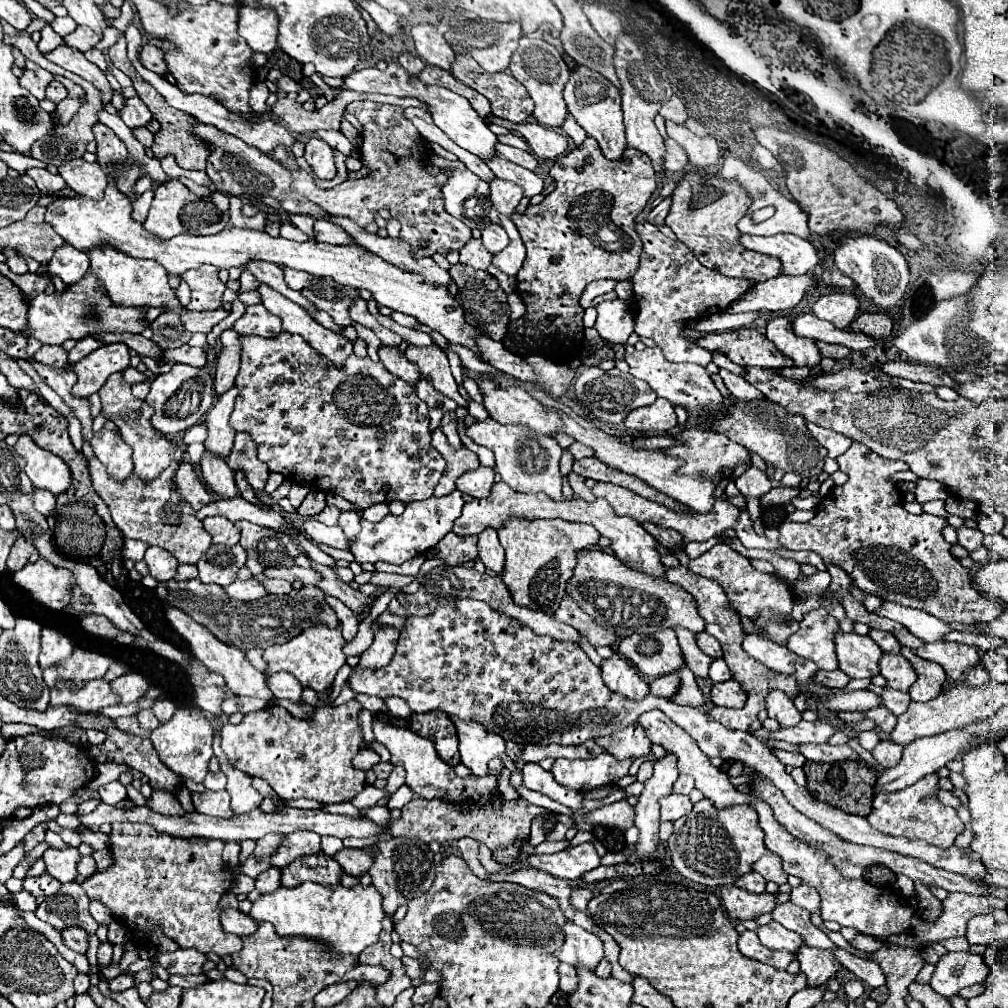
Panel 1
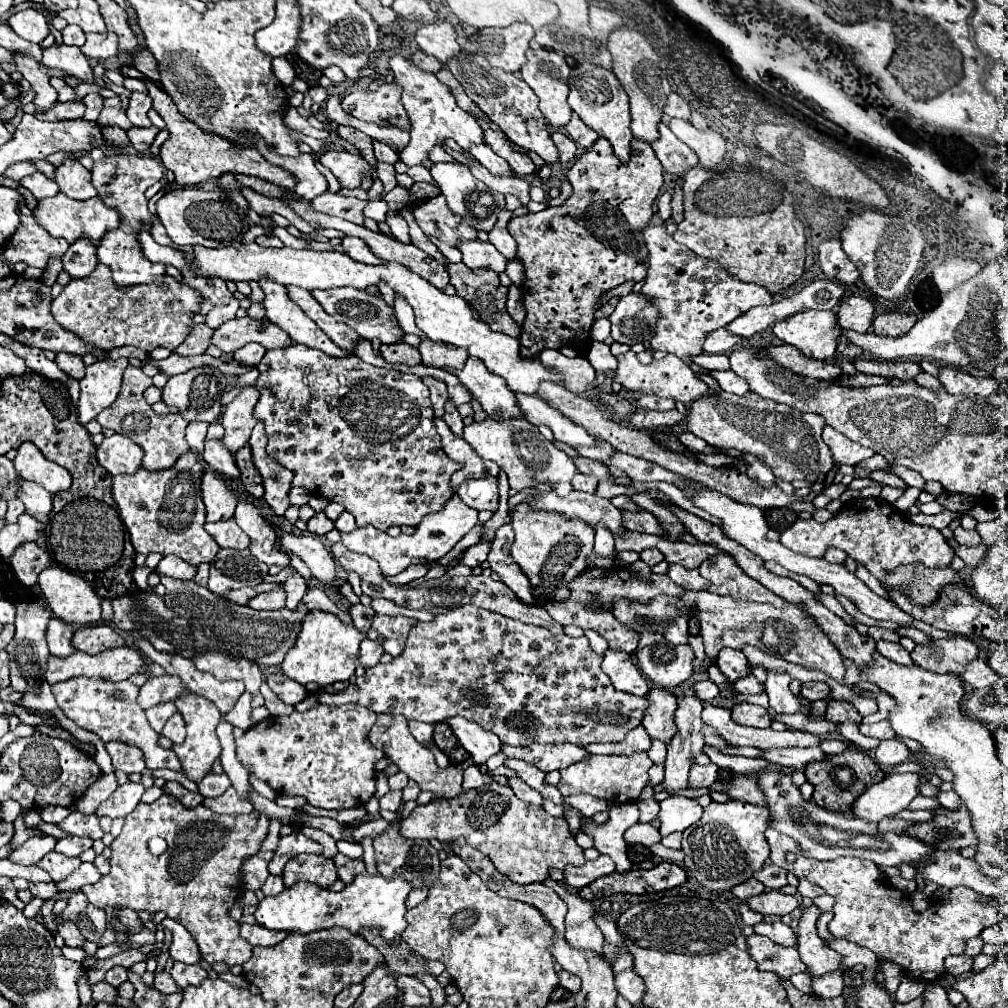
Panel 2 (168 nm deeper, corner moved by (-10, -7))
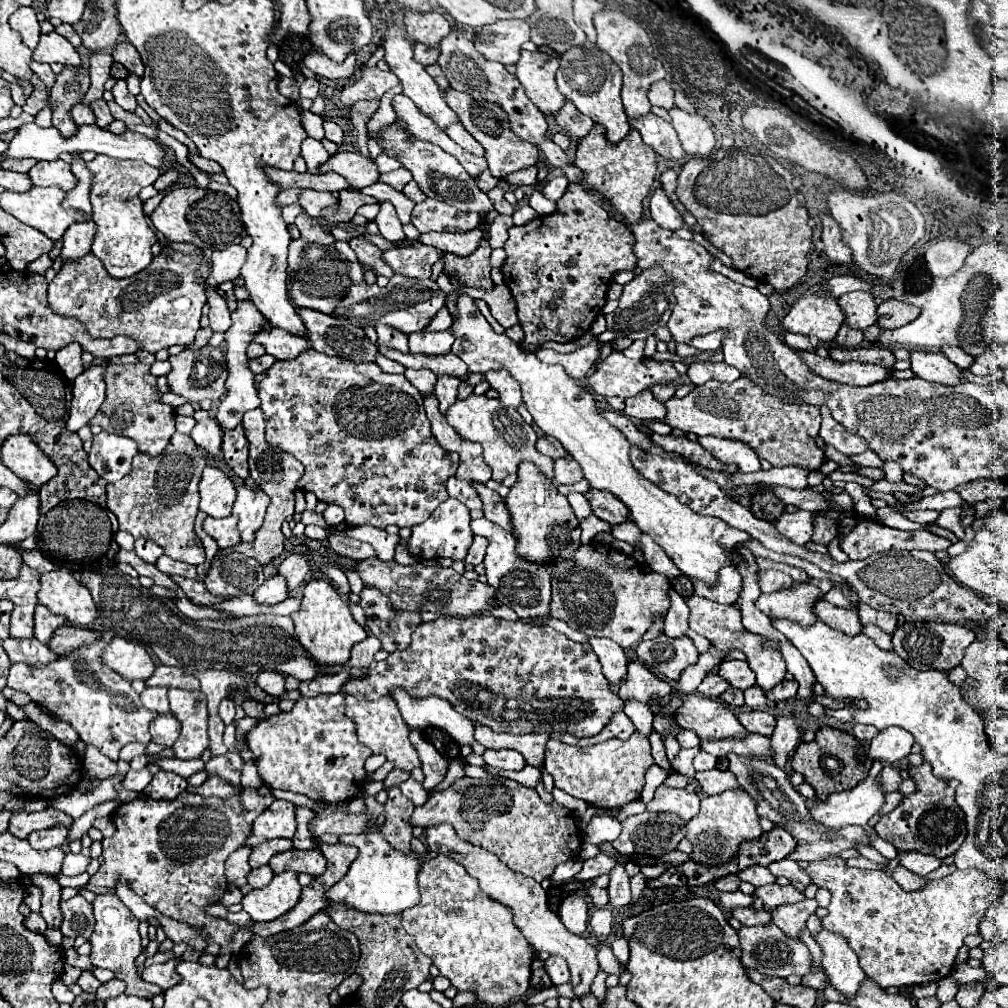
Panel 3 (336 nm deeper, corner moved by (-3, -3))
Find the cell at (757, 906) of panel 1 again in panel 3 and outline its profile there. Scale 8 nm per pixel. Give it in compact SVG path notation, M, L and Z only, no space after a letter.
M778 883L774 885L764 885L764 887L758 887L752 897L758 897L764 901L766 909L768 911L774 911L776 907L780 905L790 905L790 903L798 903L804 899L804 893L796 891L792 885L786 885L786 887L780 887Z

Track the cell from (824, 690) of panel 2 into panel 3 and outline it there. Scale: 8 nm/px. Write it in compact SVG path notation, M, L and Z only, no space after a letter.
M792 679L792 681L778 683L772 689L772 695L768 695L768 699L772 699L772 701L786 701L786 699L792 699L796 693L798 693L798 683Z

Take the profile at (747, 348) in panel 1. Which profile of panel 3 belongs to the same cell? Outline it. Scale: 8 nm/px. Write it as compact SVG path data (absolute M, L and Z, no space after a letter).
M796 351L798 357L810 367L812 373L846 385L872 385L878 381L884 381L890 377L890 369L884 369L880 365L868 365L868 363L840 363L830 357L820 357L812 351Z

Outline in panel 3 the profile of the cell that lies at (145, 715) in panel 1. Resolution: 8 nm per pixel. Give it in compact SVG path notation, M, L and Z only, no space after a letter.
M152 687L152 689L144 689L144 693L140 695L142 699L142 705L150 711L156 711L156 713L166 713L170 711L170 705L168 705L168 697L166 697L166 687L160 689L160 687Z

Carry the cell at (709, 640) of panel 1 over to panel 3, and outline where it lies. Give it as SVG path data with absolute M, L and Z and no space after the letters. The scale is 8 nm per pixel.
M722 661L718 665L718 675L730 683L730 687L738 687L738 689L746 689L750 685L756 683L754 679L754 671L748 667L746 661Z

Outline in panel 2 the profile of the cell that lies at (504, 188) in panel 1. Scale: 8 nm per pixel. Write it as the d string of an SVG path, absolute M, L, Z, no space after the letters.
M439 143L439 145L441 145L455 161L465 163L465 165L471 169L471 173L473 173L479 181L483 181L489 189L495 189L495 191L501 193L501 195L515 195L515 197L521 201L521 205L527 205L527 203L529 203L529 183L527 183L525 179L513 177L513 175L509 175L509 177L497 177L497 175L493 175L491 171L487 171L483 165L473 163L473 161L465 155L465 151L455 151L455 149L447 147L445 143Z

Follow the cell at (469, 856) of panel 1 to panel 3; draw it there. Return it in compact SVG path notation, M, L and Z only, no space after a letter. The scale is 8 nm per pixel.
M452 825L430 827L424 831L424 835L426 835L426 845L430 847L430 851L448 855L454 861L458 861L460 865L464 865L466 871L480 881L480 889L486 891L486 895L490 895L492 899L496 899L500 903L506 903L514 911L514 923L522 931L522 935L528 939L528 943L534 947L534 951L548 951L550 955L558 955L558 957L566 959L566 963L570 967L572 989L574 989L576 997L584 997L590 993L592 981L600 971L598 959L596 959L596 949L584 937L576 937L566 931L566 927L560 923L560 917L550 909L548 893L546 893L546 889L542 889L542 885L538 881L534 881L522 873L510 871L490 851L484 851L482 847L476 847L472 843L460 841Z

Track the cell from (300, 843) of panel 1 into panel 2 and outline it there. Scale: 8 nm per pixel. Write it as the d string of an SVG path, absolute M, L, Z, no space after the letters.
M291 833L279 841L279 847L269 863L269 873L271 875L281 875L285 863L293 859L295 855L301 853L321 853L321 845L315 843L313 839L307 839L303 833Z

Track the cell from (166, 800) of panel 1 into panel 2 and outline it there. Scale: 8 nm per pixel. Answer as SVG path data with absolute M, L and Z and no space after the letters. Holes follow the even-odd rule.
M161 795L155 803L139 803L135 811L125 817L121 835L111 843L111 873L107 877L101 877L93 885L81 887L81 891L99 909L105 909L107 905L121 905L131 907L133 911L163 911L193 935L201 949L201 957L207 963L225 961L229 967L243 965L251 957L253 947L245 939L241 939L241 925L229 917L229 909L241 893L239 867L247 857L255 855L261 849L261 843L267 837L267 827L267 815L259 815L257 811L249 815L217 815L203 805L187 809L179 799ZM151 837L163 837L167 841L167 851L163 855L155 857L149 853L147 841Z

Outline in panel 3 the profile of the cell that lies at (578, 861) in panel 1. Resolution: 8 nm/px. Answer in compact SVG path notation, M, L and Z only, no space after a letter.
M598 853L596 857L592 857L592 859L584 861L582 871L580 871L574 879L576 879L576 881L590 881L590 879L594 879L594 877L598 877L598 875L602 875L602 873L610 871L616 863L618 863L618 859L612 859L610 855Z

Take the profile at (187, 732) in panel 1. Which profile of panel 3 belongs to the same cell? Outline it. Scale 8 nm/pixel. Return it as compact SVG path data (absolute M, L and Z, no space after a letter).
M168 689L170 711L182 725L172 751L178 759L198 759L208 749L208 709L202 691Z

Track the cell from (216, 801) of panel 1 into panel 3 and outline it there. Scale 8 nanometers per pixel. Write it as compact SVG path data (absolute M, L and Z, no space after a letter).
M208 777L204 785L200 787L188 787L188 791L194 791L202 797L218 797L218 799L230 799L236 795L236 787L226 783L220 777Z

